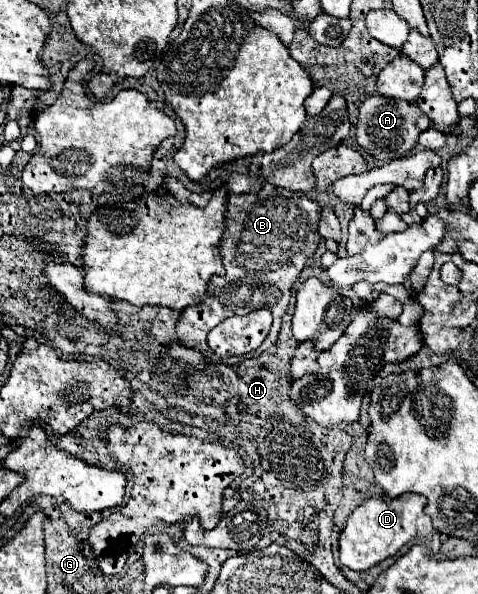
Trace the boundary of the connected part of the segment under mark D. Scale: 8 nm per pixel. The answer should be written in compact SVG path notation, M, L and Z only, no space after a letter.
M402 494L398 498L368 498L350 514L344 530L340 532L340 562L352 570L368 570L416 538L426 538L430 544L434 544L434 552L438 552L440 532L432 526L430 516L424 516L424 506L426 498L418 494Z

